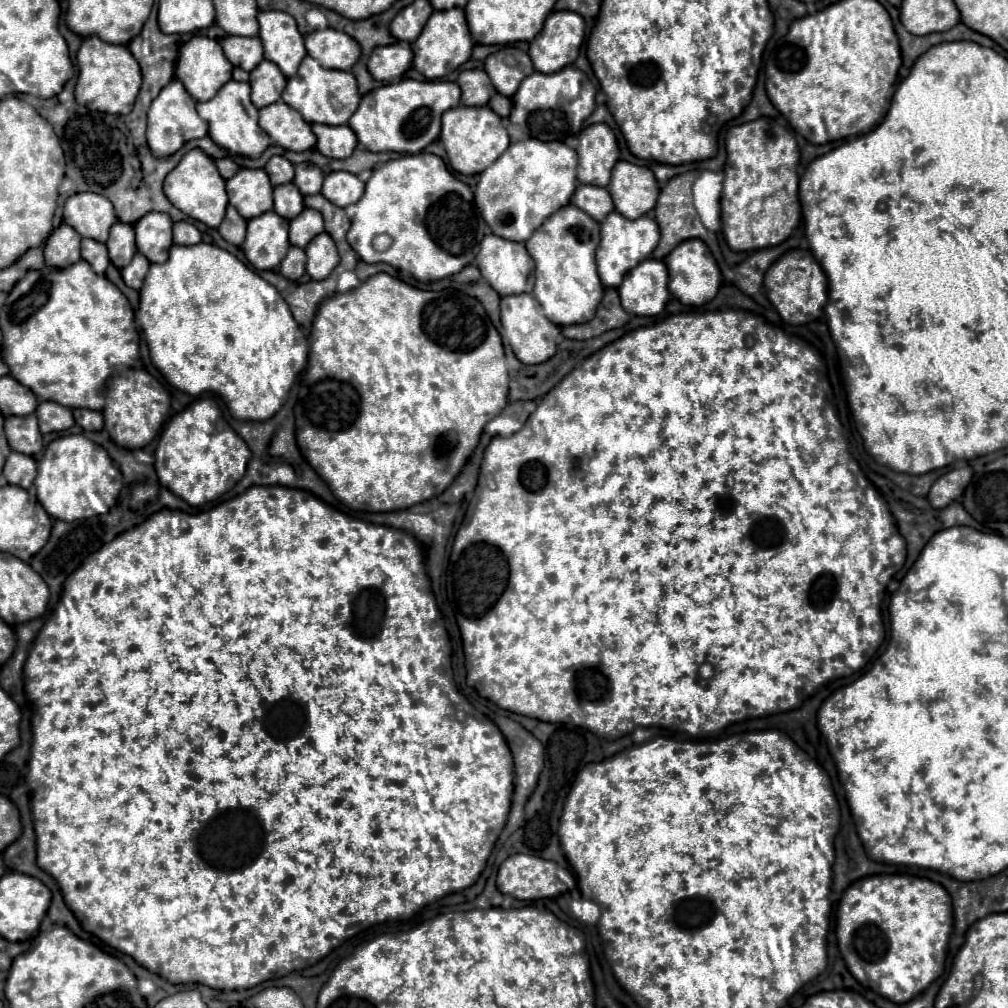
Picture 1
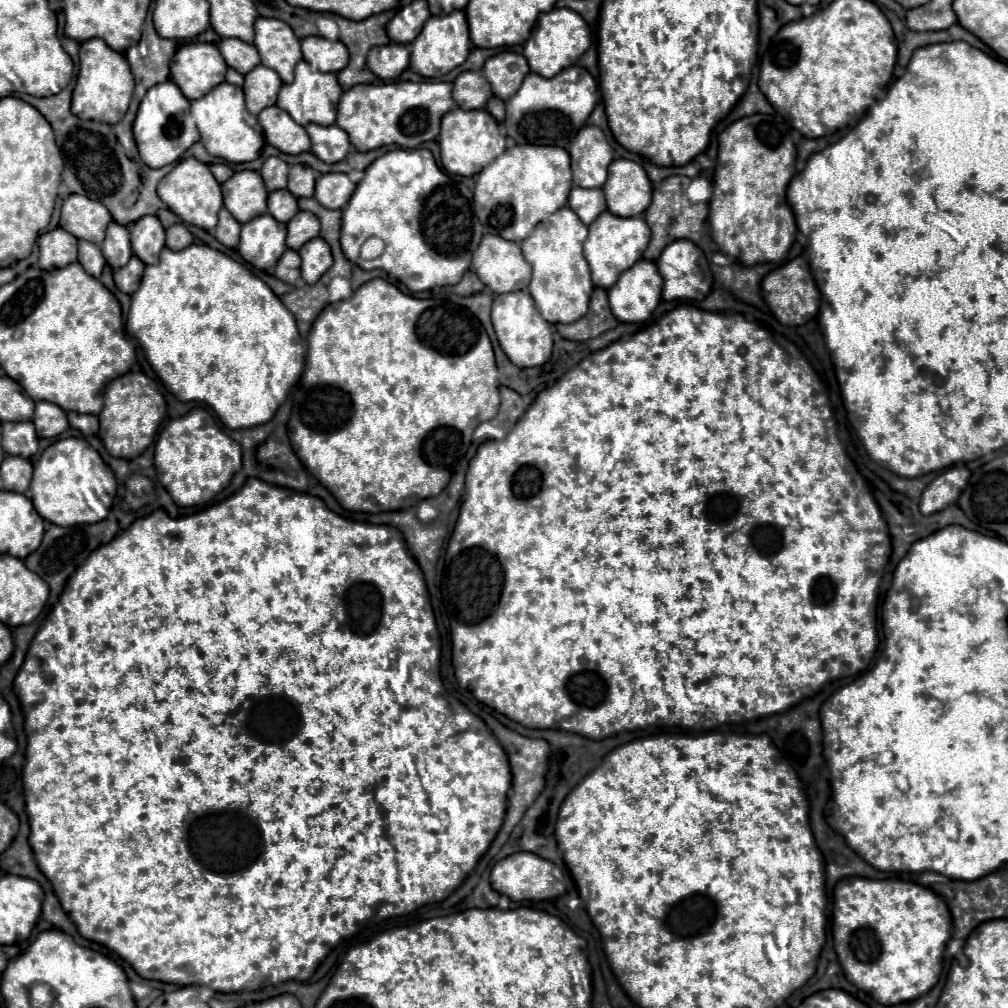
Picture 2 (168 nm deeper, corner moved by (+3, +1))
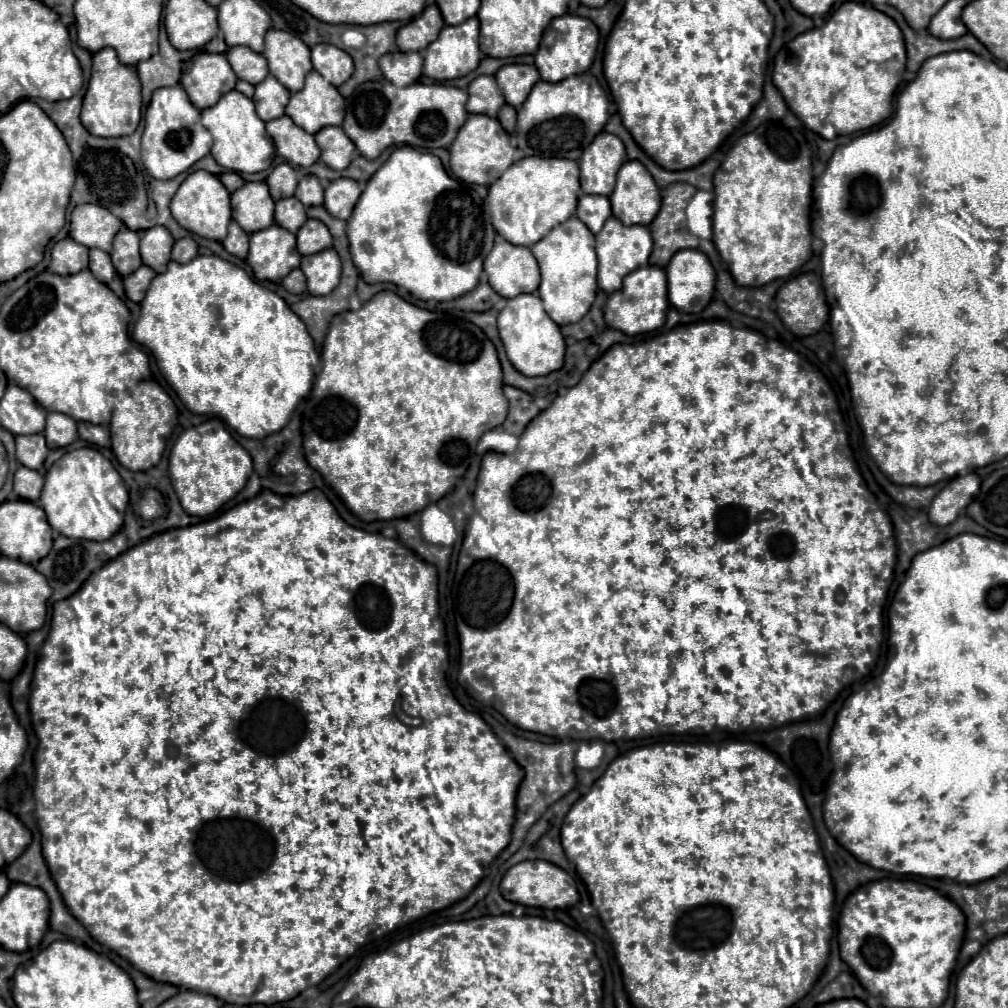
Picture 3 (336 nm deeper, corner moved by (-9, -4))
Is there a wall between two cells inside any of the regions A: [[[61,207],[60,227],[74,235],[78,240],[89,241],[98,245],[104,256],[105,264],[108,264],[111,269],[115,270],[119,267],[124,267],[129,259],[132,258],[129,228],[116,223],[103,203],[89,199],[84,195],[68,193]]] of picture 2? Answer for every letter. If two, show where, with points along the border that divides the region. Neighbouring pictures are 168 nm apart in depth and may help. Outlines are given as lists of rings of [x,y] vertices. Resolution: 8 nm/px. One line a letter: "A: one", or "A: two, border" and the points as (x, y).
A: two, border (112, 219), (106, 227), (103, 241), (98, 245)

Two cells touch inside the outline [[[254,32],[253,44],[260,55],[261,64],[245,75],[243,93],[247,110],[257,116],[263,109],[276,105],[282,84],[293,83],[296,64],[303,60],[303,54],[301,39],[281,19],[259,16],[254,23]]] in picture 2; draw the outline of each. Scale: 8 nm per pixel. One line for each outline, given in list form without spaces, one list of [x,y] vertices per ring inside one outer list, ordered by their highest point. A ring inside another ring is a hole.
[[[267,16],[257,17],[254,23],[254,32],[253,44],[260,55],[261,64],[276,71],[283,84],[293,83],[296,64],[303,60],[301,39],[294,34],[288,23]]]
[[[258,64],[245,75],[243,93],[246,108],[250,114],[257,116],[263,109],[276,105],[282,79],[270,67]]]

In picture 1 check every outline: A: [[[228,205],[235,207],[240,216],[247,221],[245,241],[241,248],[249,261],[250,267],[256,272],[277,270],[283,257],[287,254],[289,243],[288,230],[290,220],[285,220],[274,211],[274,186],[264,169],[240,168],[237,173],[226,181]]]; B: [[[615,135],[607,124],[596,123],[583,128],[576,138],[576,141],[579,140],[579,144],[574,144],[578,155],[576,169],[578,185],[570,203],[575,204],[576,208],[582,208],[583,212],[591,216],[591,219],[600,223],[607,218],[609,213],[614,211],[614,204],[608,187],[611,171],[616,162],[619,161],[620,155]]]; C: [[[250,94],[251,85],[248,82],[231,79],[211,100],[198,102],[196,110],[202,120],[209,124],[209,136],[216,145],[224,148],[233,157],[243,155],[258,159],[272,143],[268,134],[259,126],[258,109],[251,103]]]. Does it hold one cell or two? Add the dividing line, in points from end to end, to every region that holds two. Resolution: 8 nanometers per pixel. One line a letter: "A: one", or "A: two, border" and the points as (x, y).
A: two, border (273, 210), (270, 209), (246, 220)
B: two, border (578, 183), (593, 184), (607, 187)
C: one

